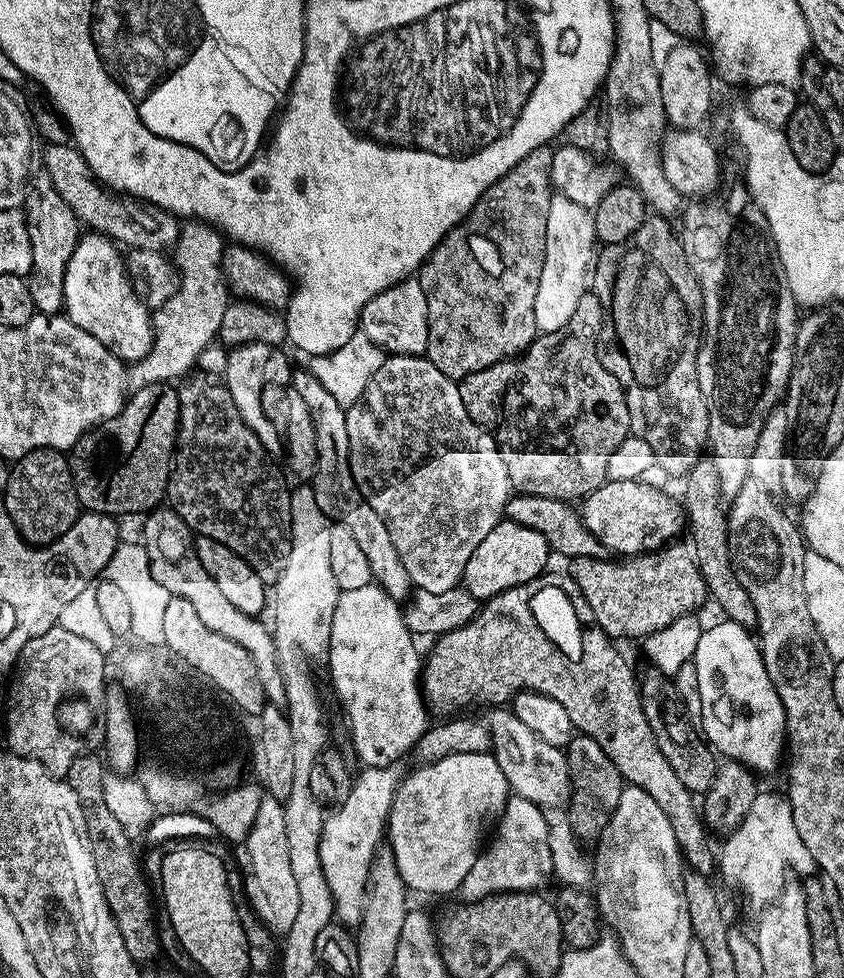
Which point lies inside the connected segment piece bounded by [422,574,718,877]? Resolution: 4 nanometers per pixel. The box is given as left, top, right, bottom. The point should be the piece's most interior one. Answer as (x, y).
(541, 636)

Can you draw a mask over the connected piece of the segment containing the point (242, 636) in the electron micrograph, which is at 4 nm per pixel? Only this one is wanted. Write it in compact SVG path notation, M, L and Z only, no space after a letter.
M157 506L143 517L144 556L148 562L148 569L158 582L158 586L166 586L169 596L186 598L190 606L198 614L202 621L214 634L222 634L222 638L230 638L230 642L238 642L246 654L250 654L254 666L258 669L258 682L262 682L264 699L267 703L284 706L287 702L286 684L283 681L282 670L279 669L278 650L275 649L273 629L263 624L263 619L242 614L238 606L232 605L225 597L223 590L206 574L206 566L196 553L196 540L192 529L186 526L184 519L176 513L171 506Z

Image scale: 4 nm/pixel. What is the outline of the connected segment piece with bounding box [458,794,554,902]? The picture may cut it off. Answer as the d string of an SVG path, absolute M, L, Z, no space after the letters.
M512 794L508 797L504 813L494 825L490 839L483 845L480 857L474 866L470 866L470 874L466 874L458 896L461 896L461 901L471 902L498 896L501 892L534 892L543 889L543 884L548 879L551 881L553 876L550 830L546 826L544 809Z

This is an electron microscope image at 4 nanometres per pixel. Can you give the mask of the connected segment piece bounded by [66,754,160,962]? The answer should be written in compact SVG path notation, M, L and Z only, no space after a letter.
M81 754L70 766L66 777L68 785L78 794L78 802L84 808L82 831L88 841L88 848L94 858L94 870L98 870L98 882L102 882L102 894L106 894L106 906L114 914L118 934L126 942L130 958L137 962L152 960L159 950L156 941L156 920L152 917L152 892L148 889L148 880L140 869L140 860L136 857L133 837L122 830L122 822L117 822L114 814L106 810L106 798L102 798L102 782L106 775L106 764L96 756Z

